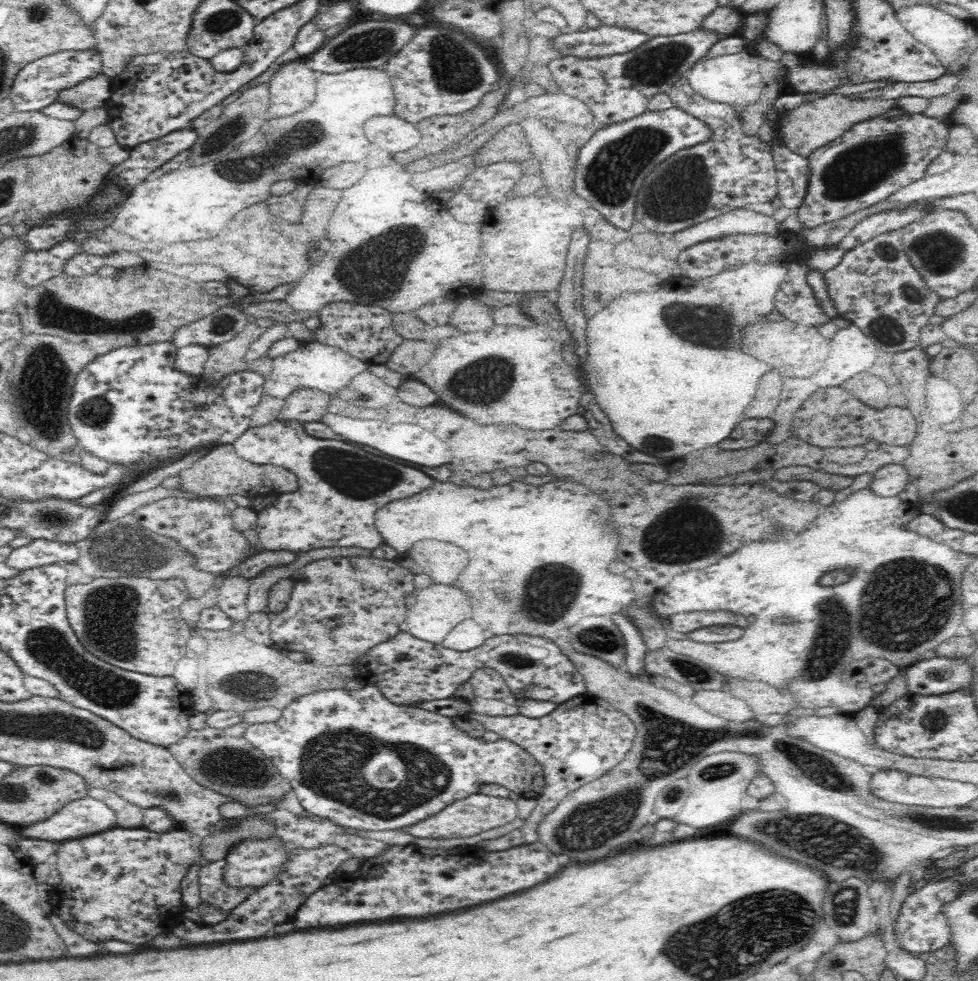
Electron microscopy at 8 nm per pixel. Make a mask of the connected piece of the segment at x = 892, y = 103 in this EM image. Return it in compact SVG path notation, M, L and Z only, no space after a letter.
M848 91L832 92L827 97L817 98L801 104L797 109L782 113L778 123L781 123L781 132L785 146L791 152L807 157L816 149L832 142L848 132L855 124L888 114L897 107L897 100L886 100L876 97L875 99L852 99Z

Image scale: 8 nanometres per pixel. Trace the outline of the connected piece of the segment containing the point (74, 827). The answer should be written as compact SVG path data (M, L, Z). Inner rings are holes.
M88 794L74 802L68 802L52 818L30 826L19 826L18 832L22 838L60 842L113 829L114 820L114 811L106 803Z

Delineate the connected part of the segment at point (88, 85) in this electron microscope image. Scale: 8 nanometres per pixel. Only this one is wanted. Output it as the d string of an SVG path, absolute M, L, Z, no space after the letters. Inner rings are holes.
M102 73L91 79L60 91L57 101L71 104L84 111L104 106L113 93L113 79Z

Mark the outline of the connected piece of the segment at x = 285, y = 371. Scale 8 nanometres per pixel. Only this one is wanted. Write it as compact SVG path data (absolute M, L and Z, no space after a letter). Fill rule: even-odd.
M313 345L304 346L301 350L296 350L284 354L274 360L274 374L266 380L266 384L263 386L263 392L271 396L272 398L278 398L285 401L292 393L302 389L318 389L319 391L328 393L329 395L335 396L336 393L345 386L350 384L350 381L361 372L372 369L369 362L356 358L344 350L340 349L329 349L329 348L318 348Z

